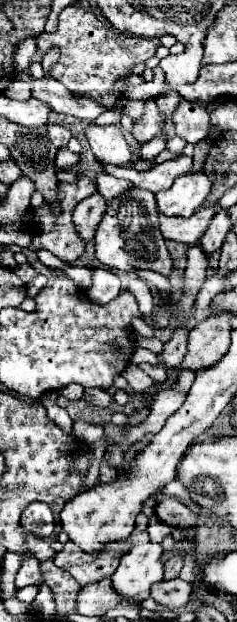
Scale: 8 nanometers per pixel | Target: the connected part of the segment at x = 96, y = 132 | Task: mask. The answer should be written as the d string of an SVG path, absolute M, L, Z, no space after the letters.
M88 126L84 130L88 144L94 152L94 156L112 166L128 166L132 164L132 150L126 144L126 138L122 136L118 126Z

